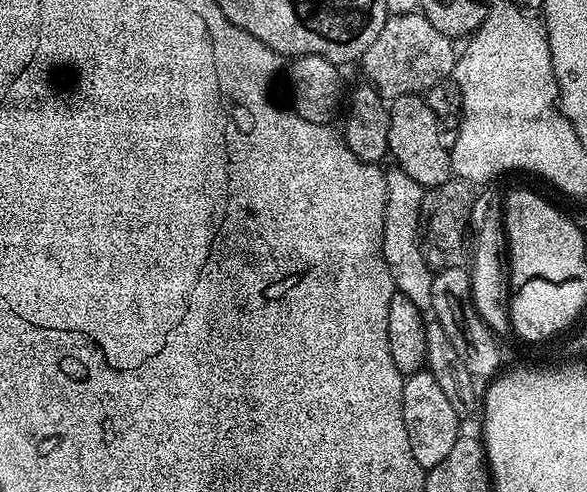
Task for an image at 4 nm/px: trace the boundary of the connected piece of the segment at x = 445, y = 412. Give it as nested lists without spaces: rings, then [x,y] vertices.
[[[428,370],[412,372],[406,377],[403,388],[403,424],[406,427],[411,454],[421,468],[434,468],[447,458],[448,451],[461,434],[459,420],[459,413],[451,406],[451,402],[440,389],[439,382],[436,382]]]

